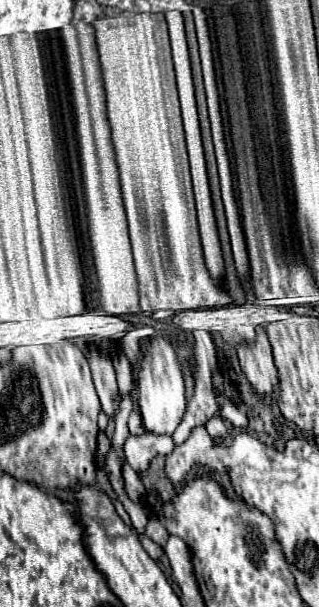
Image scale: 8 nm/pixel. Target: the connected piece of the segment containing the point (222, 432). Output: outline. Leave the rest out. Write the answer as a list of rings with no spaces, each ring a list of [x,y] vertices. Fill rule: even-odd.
[[[216,414],[214,418],[210,418],[210,422],[206,422],[206,430],[208,430],[208,434],[210,434],[214,440],[226,436],[226,426],[224,426],[222,416]]]

